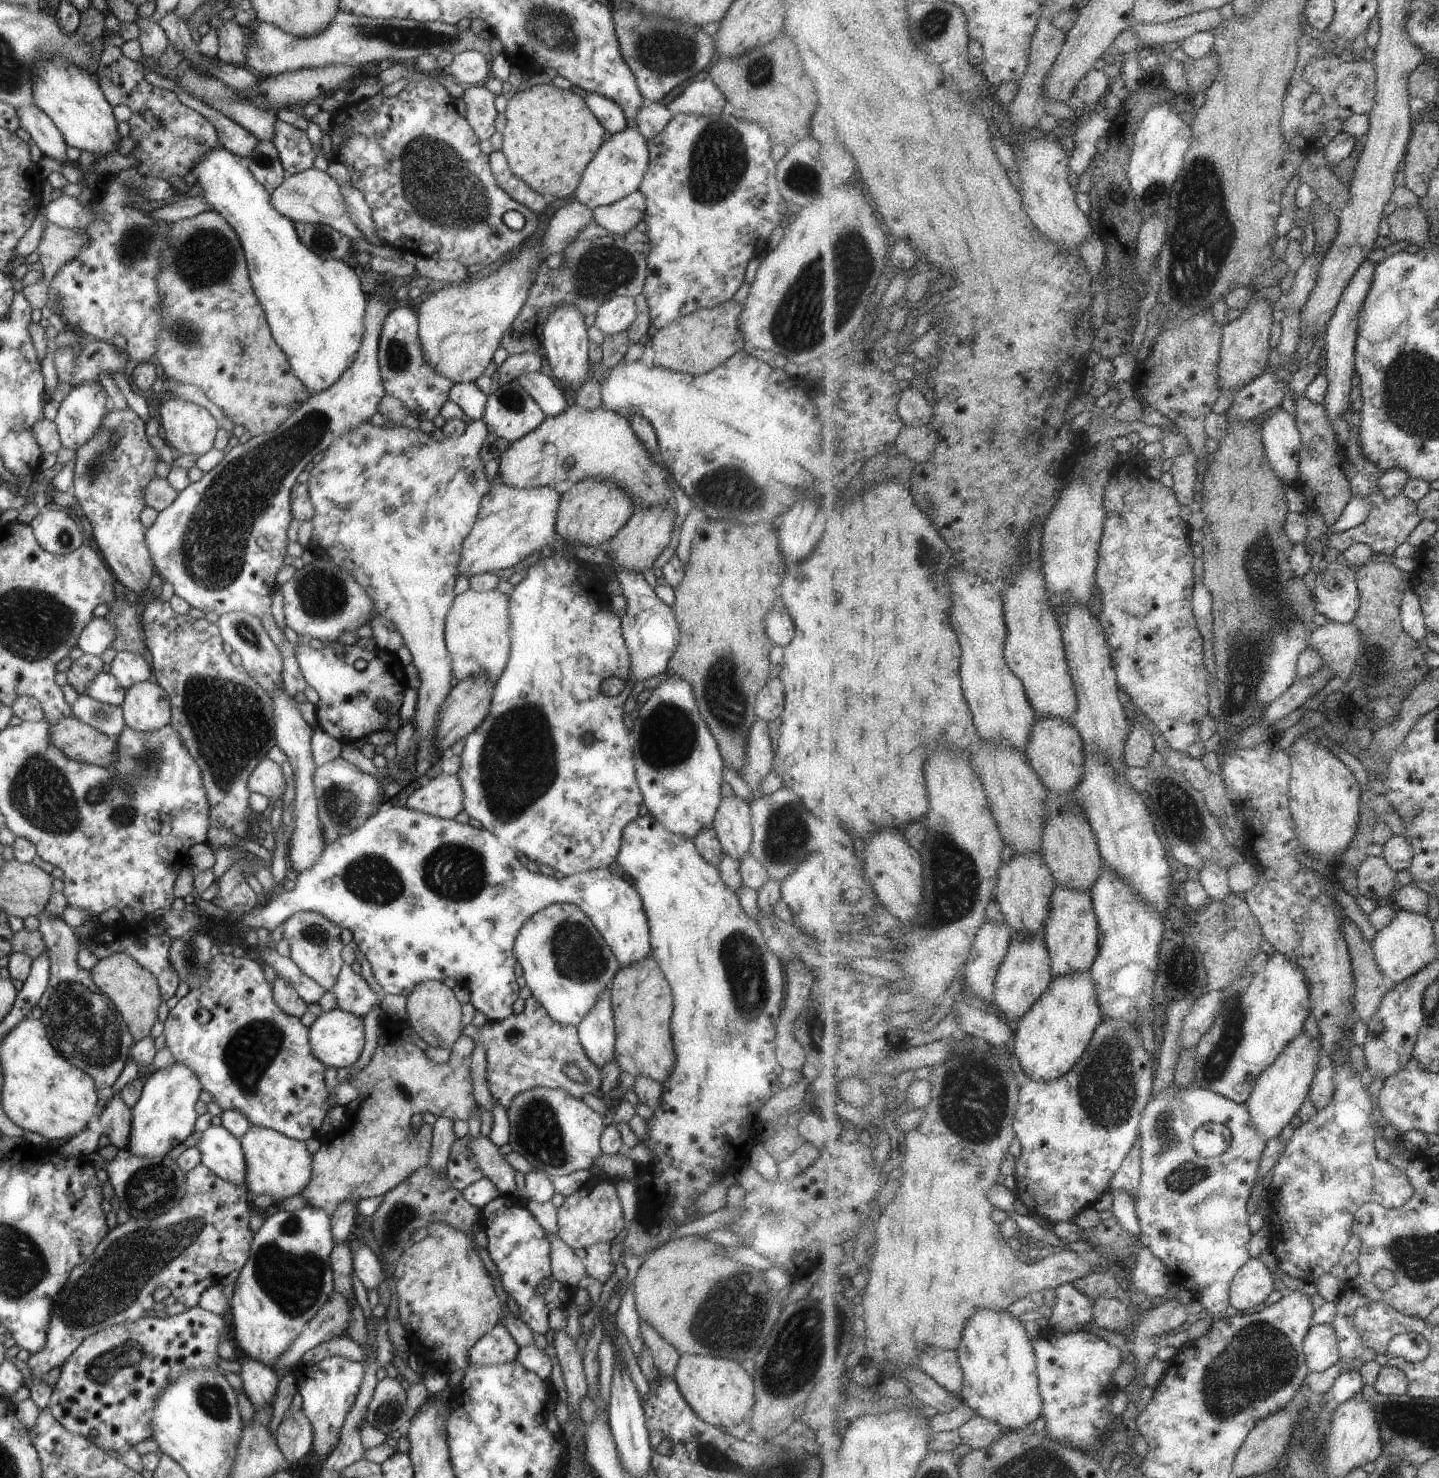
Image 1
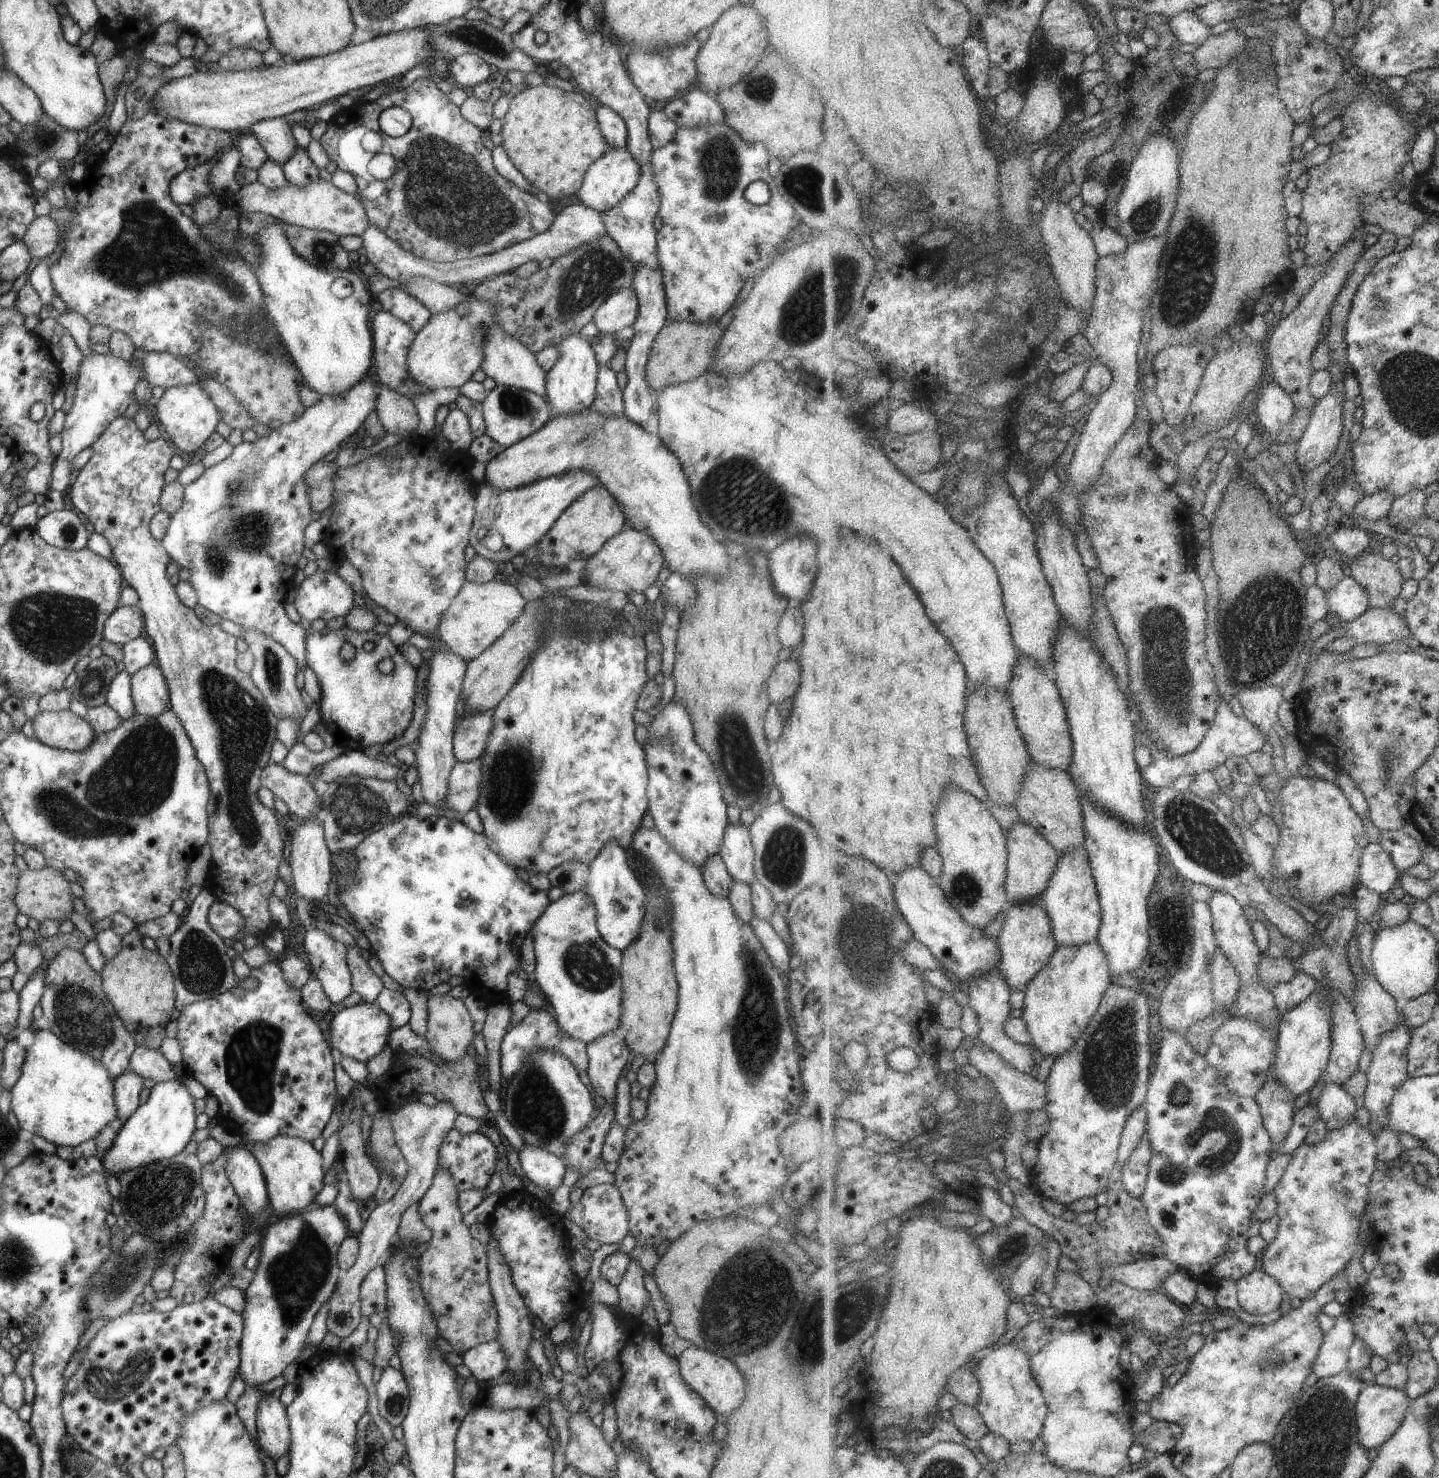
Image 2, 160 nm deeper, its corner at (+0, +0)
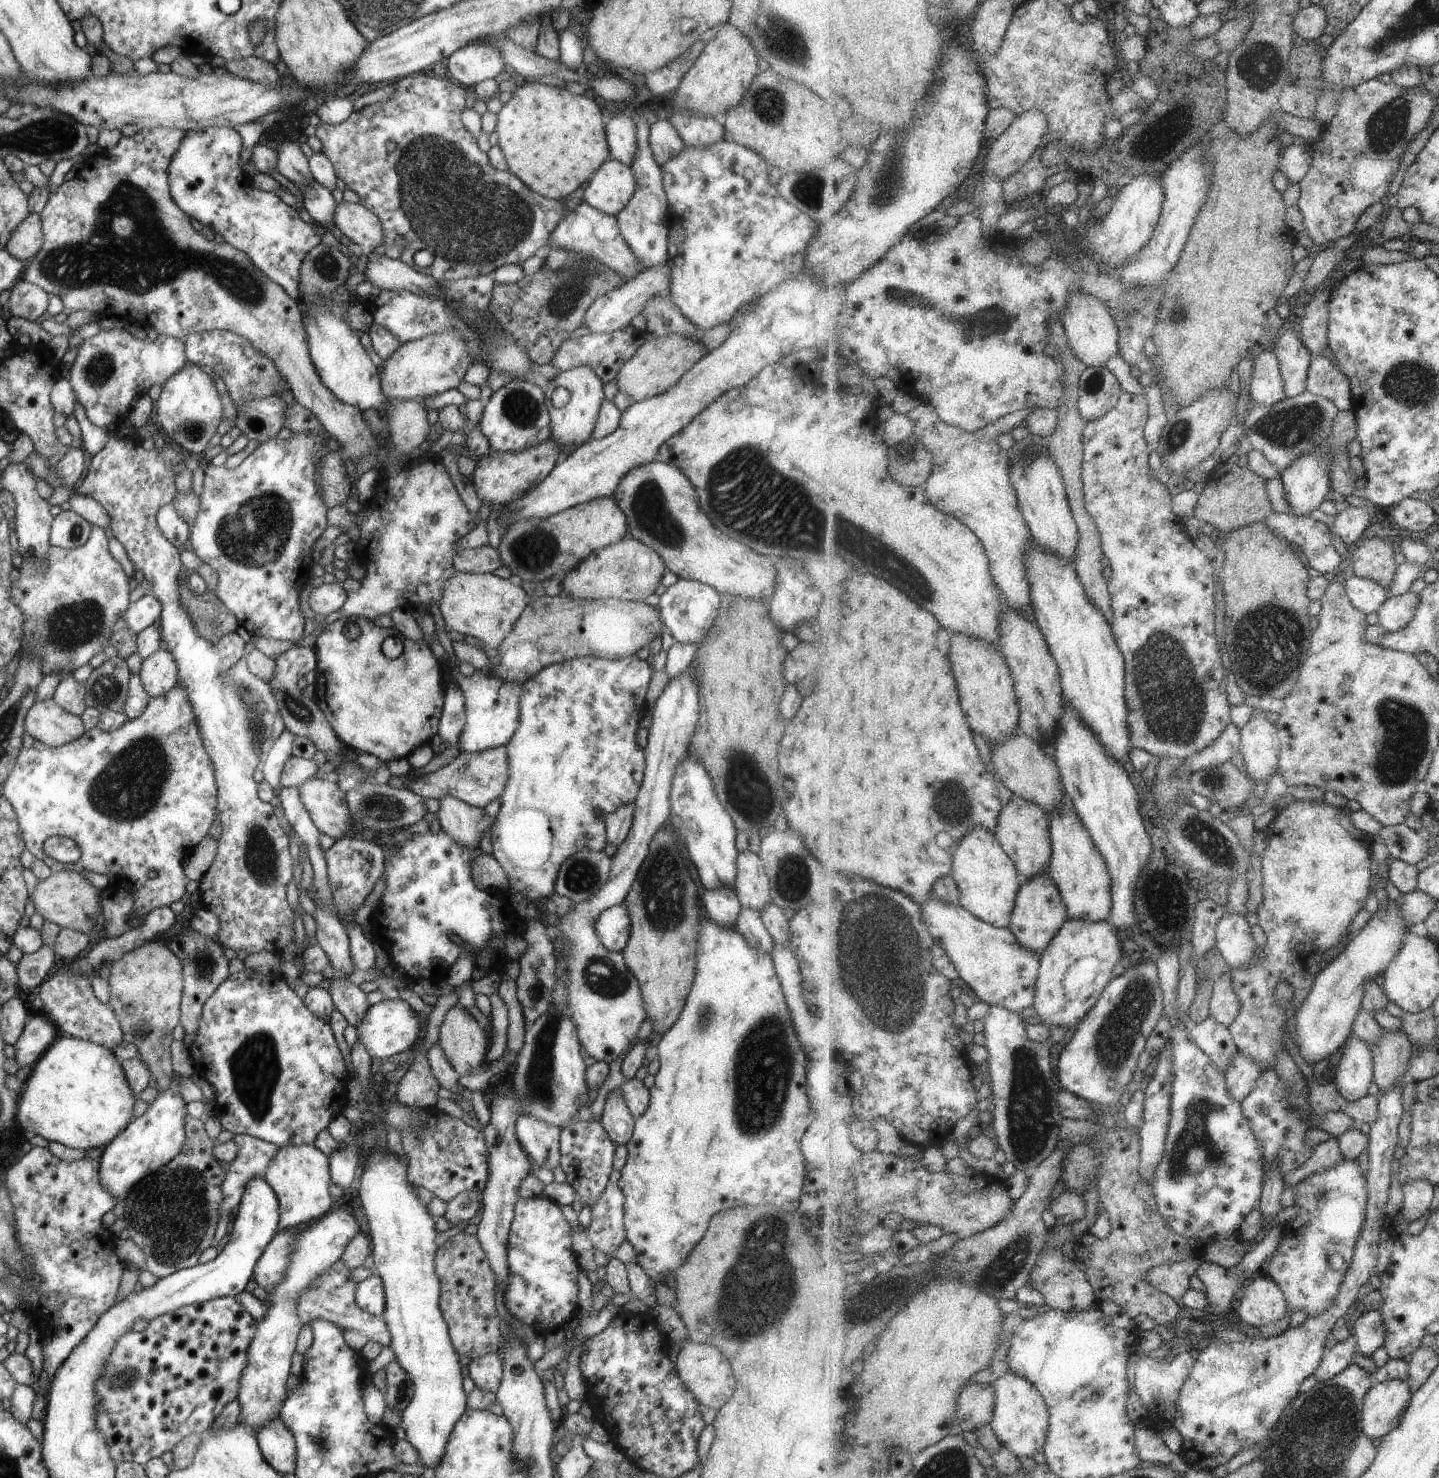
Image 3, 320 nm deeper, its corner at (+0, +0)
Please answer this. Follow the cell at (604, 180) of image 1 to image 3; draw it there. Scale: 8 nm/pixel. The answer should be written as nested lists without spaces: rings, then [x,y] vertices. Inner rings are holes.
[[[609,158],[586,181],[582,200],[591,208],[612,217],[625,206],[635,188],[632,170]]]

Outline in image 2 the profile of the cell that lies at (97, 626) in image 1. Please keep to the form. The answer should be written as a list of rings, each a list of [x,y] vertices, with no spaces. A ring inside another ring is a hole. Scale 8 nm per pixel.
[[[136,603],[128,607],[117,607],[107,617],[101,641],[123,646],[126,642],[143,634],[143,615]]]

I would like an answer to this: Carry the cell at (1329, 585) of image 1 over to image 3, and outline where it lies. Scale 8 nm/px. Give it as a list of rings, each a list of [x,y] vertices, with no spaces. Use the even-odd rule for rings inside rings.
[[[1351,577],[1345,581],[1350,601],[1366,615],[1378,611],[1390,597],[1388,590],[1369,578]]]

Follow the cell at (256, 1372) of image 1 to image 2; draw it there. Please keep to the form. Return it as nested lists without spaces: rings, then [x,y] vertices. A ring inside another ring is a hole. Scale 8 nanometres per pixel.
[[[270,1394],[262,1395],[256,1409],[255,1442],[275,1461],[288,1452],[290,1428],[286,1408]]]

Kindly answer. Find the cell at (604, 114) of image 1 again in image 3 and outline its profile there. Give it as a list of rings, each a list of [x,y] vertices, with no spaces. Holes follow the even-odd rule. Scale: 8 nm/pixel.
[[[613,116],[605,122],[608,158],[630,166],[636,155],[636,126],[625,116]]]

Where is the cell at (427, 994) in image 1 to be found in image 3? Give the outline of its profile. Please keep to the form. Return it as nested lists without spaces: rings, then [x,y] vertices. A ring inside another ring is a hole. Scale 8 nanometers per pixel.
[[[458,1003],[447,1011],[437,1040],[442,1053],[458,1076],[475,1072],[487,1059],[485,1033]]]

